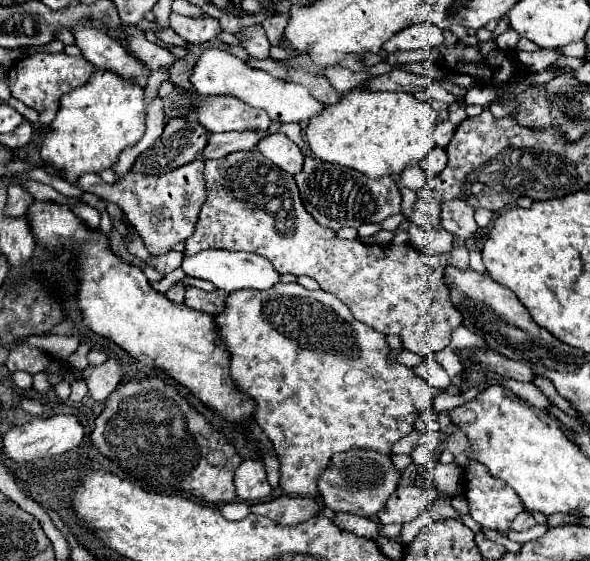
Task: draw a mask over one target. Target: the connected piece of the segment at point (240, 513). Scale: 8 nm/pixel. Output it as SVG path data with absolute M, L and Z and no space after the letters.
M232 501L232 503L222 505L220 511L222 511L222 515L224 515L226 519L236 521L236 519L244 519L244 517L250 513L250 505L248 505L246 501Z

